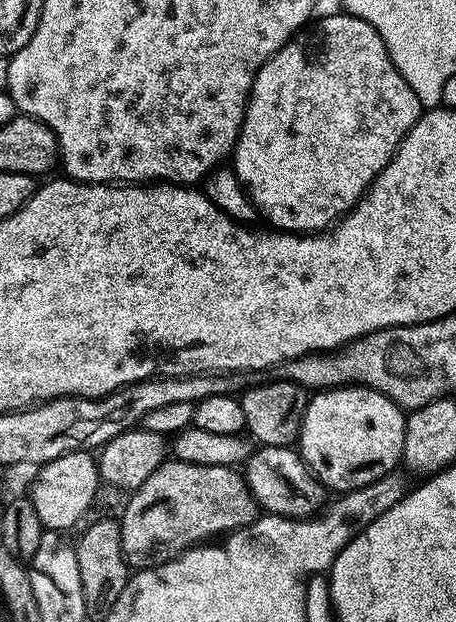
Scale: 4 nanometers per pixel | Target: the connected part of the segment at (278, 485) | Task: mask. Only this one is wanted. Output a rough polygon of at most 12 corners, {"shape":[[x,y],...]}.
{"shape":[[291,446],[256,447],[247,485],[267,514],[311,518],[328,489]]}

